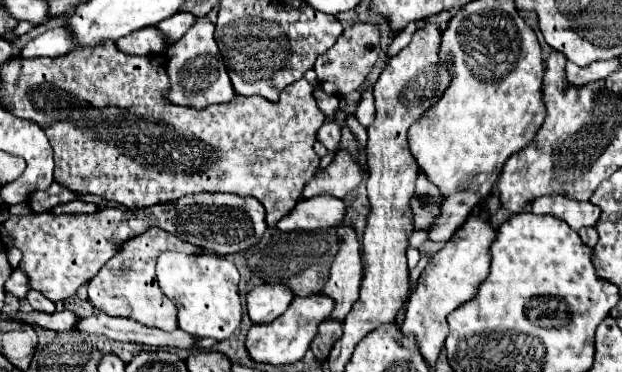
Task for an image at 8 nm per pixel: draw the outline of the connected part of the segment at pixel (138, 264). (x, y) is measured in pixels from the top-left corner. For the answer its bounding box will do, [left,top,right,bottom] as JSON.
[89,228,201,332]

